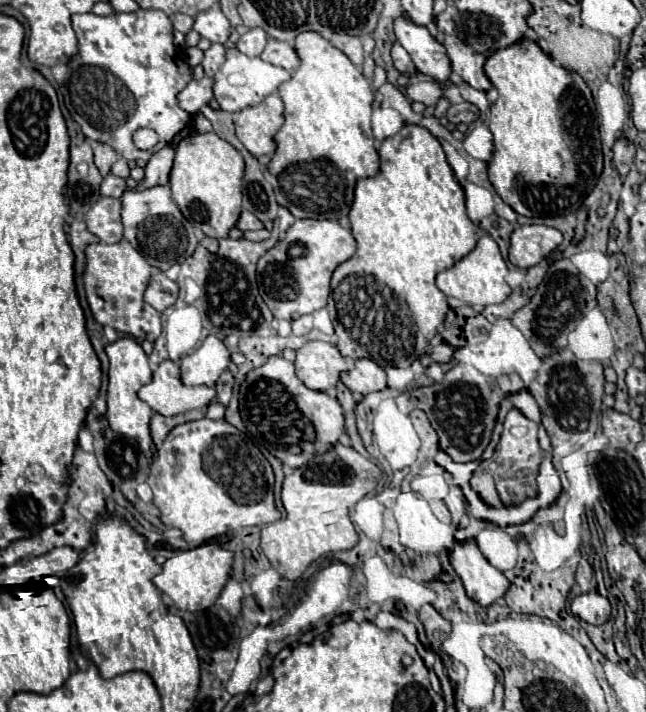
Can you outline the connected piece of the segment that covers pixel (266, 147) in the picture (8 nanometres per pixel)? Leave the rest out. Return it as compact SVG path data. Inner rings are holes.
M269 95L263 103L247 107L233 115L237 137L255 157L275 153L275 133L283 125L283 101Z

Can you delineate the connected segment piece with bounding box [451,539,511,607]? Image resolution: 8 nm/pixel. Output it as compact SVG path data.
M473 539L455 543L455 549L451 551L451 565L461 577L467 597L481 607L489 607L497 599L503 599L511 587L507 577L481 555Z

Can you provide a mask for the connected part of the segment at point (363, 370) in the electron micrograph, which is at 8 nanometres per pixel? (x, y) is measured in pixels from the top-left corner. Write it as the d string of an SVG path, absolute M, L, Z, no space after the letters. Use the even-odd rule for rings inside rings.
M371 359L355 361L355 369L343 373L341 381L347 385L349 391L361 393L361 395L387 389L387 377L383 367L379 367Z

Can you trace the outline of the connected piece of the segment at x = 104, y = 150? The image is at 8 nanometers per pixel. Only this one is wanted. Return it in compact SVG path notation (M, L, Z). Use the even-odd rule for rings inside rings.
M93 141L91 145L93 145L93 153L95 153L95 165L101 171L101 175L107 177L111 171L111 165L117 161L117 153L109 145L103 145L97 141Z

